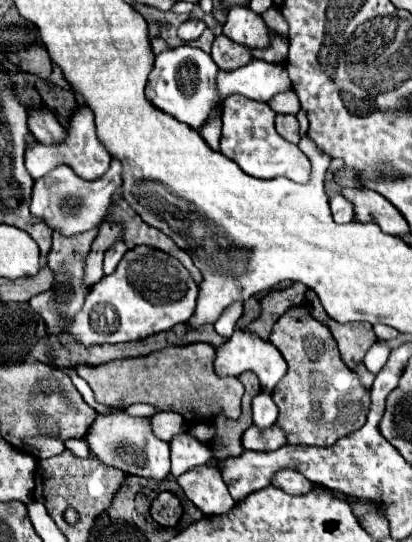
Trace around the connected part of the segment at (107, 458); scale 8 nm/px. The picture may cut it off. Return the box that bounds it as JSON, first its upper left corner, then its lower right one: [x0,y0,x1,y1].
[81,406,171,480]

